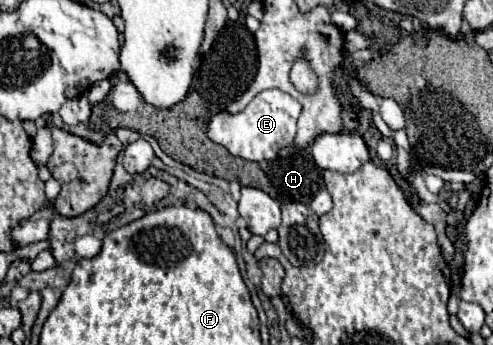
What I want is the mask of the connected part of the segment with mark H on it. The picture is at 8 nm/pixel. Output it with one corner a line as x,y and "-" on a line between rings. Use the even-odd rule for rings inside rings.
189,91
189,97
185,101
169,109
155,109
147,103
141,103
135,115
131,117
125,113
119,113
107,99
101,105
93,107
89,127
101,129
101,131
109,131
117,127
131,127
131,129
141,131
141,135
153,135
159,141
161,149
175,161
189,165
191,169
197,167
197,171
209,171
209,175
221,175
221,179
227,179
227,181
237,179
241,185
257,187
265,191
267,195
271,195
273,199
277,199
279,203
299,201
299,203
309,205
309,201
321,189
321,169
317,169
309,153
293,153
287,157
277,157
275,161
261,161
261,163
245,161
241,157
231,155
229,151
225,151
225,147
213,143
207,137
209,119
211,119
209,105
201,99
197,91

